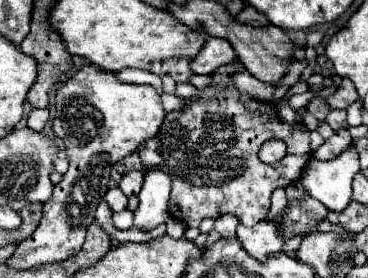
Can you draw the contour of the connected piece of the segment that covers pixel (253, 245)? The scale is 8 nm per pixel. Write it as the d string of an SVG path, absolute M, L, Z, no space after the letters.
M261 220L253 228L239 224L237 226L237 238L241 240L243 248L259 262L267 260L269 254L281 252L283 244L285 244L285 238L279 232L277 220Z

